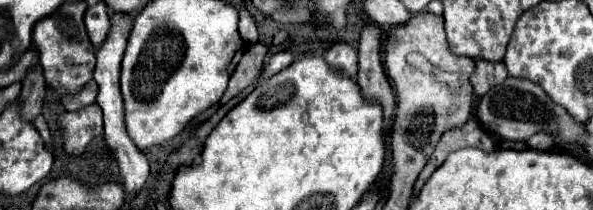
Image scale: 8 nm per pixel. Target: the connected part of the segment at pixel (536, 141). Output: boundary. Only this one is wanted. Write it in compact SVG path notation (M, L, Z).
M533 135L527 143L531 149L539 149L539 151L549 151L555 147L553 137L549 137L549 135Z

